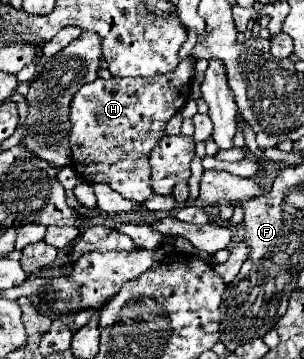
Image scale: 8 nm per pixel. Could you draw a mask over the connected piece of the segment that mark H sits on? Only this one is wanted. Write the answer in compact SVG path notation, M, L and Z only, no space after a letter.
M183 60L169 76L153 78L97 78L79 88L71 100L71 154L73 168L87 182L109 184L123 198L143 204L151 192L149 154L165 134L165 124L189 100L193 62Z

